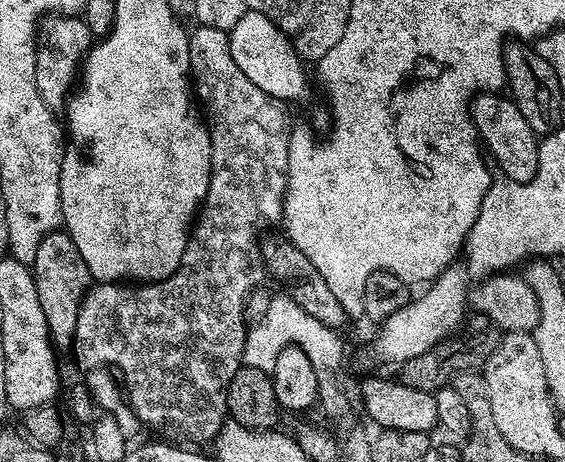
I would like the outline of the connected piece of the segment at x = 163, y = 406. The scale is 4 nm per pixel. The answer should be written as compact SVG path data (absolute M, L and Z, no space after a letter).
M199 25L190 30L187 42L189 43L189 63L191 64L190 76L193 78L193 89L197 94L197 101L205 110L205 121L211 131L211 178L207 193L203 197L203 203L199 206L198 217L187 239L187 249L183 252L183 258L178 271L163 281L154 283L95 283L88 288L83 296L83 301L77 311L77 327L75 328L75 340L73 342L73 354L84 365L84 370L95 368L114 367L123 372L123 385L127 388L126 400L140 418L144 426L172 425L179 429L179 433L187 441L214 442L222 429L227 411L227 388L233 379L233 375L243 365L243 348L247 338L247 329L243 325L243 308L247 305L247 296L262 283L265 278L263 257L259 254L261 236L259 237L259 225L266 221L278 222L281 217L281 194L287 189L287 168L289 167L289 139L292 126L287 125L287 113L284 102L276 97L270 97L257 83L253 83L246 77L245 71L233 63L231 48L227 42L229 33L225 30L217 30L216 27Z

